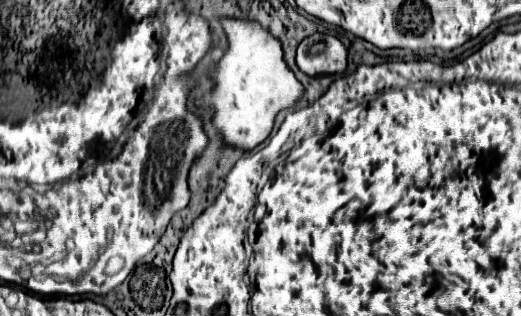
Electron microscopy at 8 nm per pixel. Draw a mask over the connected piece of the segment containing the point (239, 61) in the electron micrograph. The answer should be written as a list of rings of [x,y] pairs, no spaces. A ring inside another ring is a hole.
[[[224,20],[222,26],[228,36],[230,48],[220,58],[214,70],[214,92],[198,98],[196,104],[208,104],[214,108],[214,124],[222,130],[226,144],[250,150],[264,138],[268,138],[274,116],[282,108],[290,108],[302,96],[304,88],[296,80],[292,70],[286,68],[280,42],[272,40],[272,36],[268,36],[268,32],[260,28],[260,24],[252,20]]]

